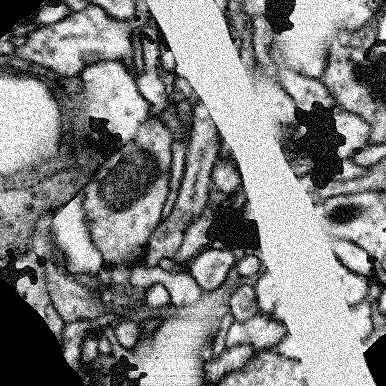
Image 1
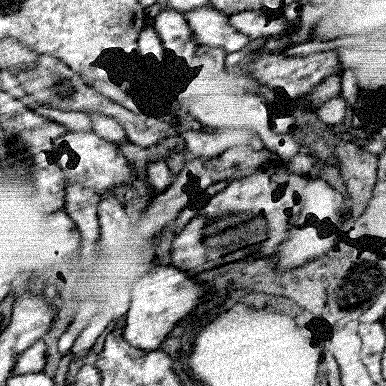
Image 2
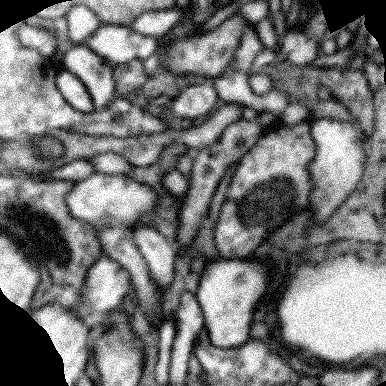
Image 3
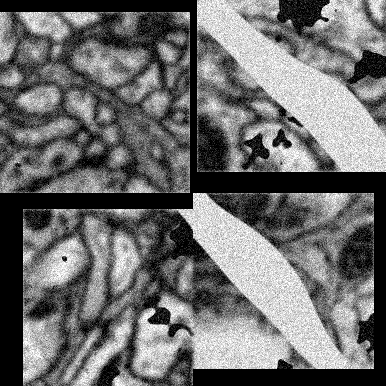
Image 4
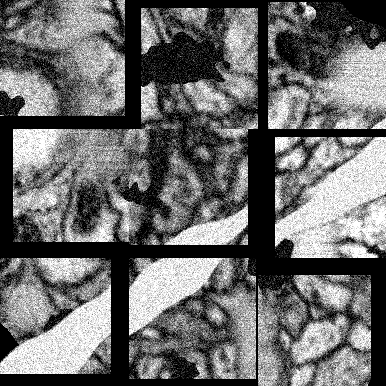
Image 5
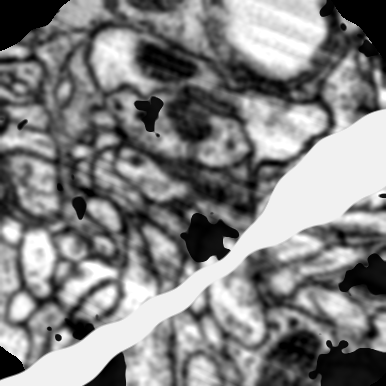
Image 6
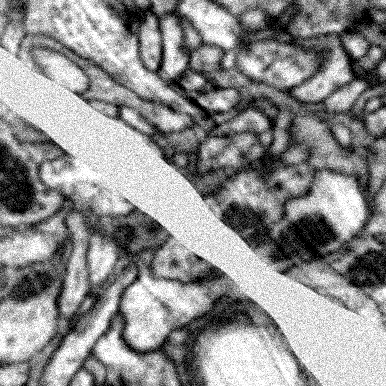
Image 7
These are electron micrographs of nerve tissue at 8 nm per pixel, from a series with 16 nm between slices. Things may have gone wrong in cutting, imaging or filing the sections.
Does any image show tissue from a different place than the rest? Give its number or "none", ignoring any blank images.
none

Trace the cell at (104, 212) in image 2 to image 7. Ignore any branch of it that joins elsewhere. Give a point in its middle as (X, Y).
(103, 250)

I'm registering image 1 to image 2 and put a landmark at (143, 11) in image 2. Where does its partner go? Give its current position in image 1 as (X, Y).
(383, 283)

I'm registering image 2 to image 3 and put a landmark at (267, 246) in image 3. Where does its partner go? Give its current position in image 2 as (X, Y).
(216, 272)

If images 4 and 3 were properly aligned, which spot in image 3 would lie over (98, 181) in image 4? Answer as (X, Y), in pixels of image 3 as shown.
(285, 141)

